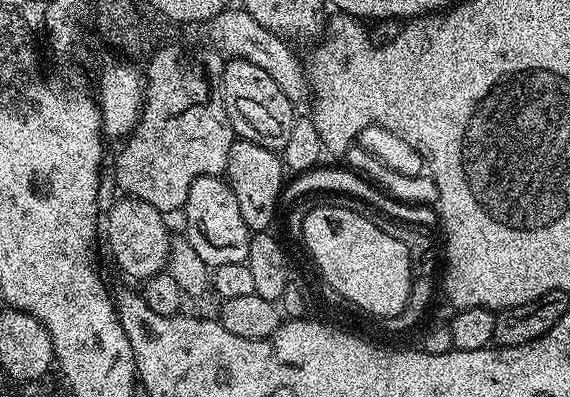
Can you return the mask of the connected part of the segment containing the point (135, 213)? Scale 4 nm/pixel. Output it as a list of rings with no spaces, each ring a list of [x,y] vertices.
[[[121,197],[120,201],[113,204],[106,218],[106,240],[115,264],[126,275],[145,280],[159,274],[167,267],[172,234],[169,234],[164,220],[163,213],[159,212],[156,207],[132,197]]]

